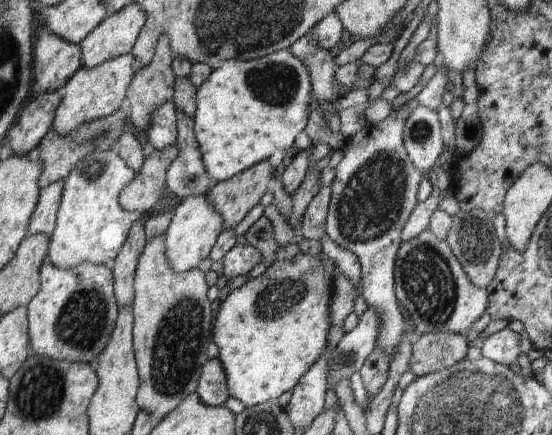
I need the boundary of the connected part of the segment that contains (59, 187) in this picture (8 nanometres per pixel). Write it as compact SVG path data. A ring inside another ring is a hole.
M60 180L52 185L39 188L38 201L26 228L28 236L36 234L52 235L57 224L57 213L59 212L64 182Z

